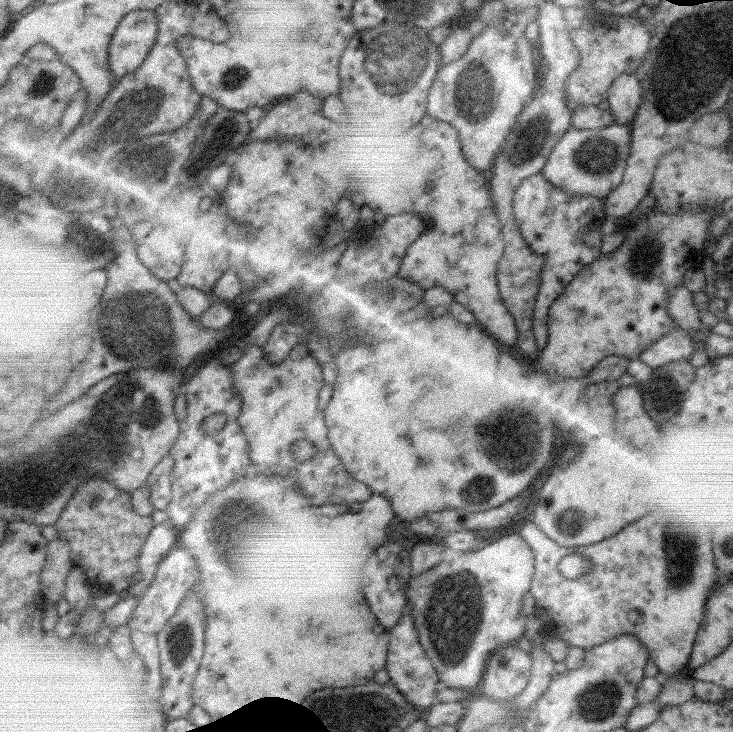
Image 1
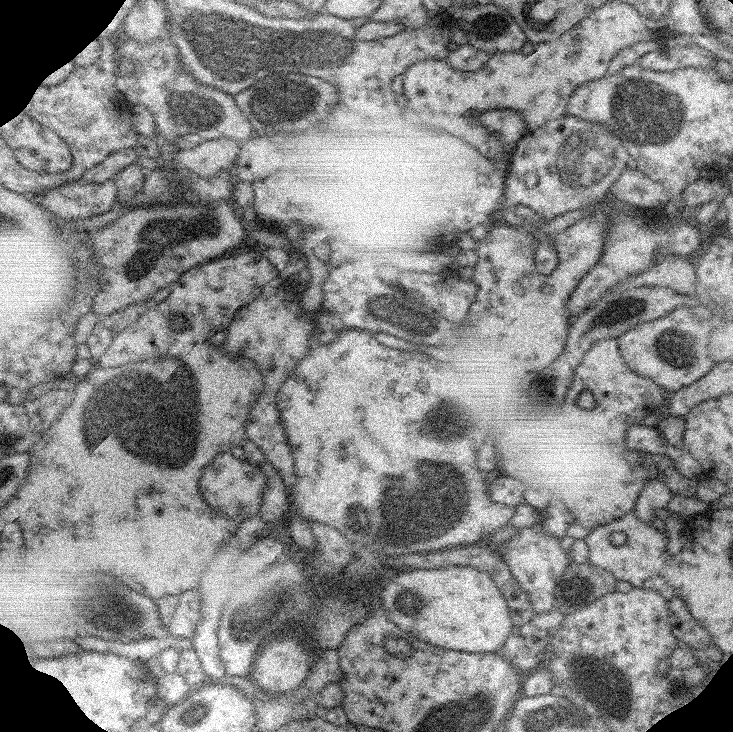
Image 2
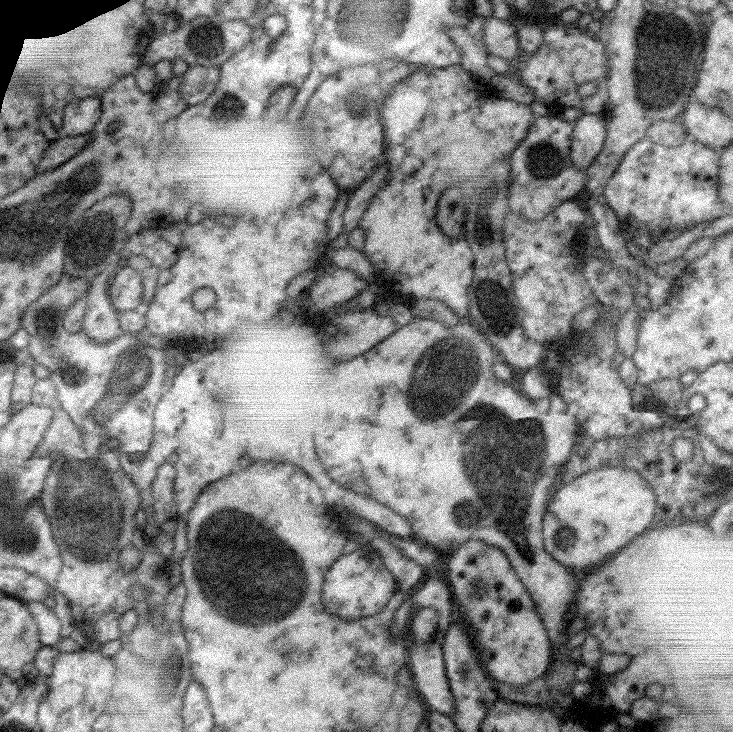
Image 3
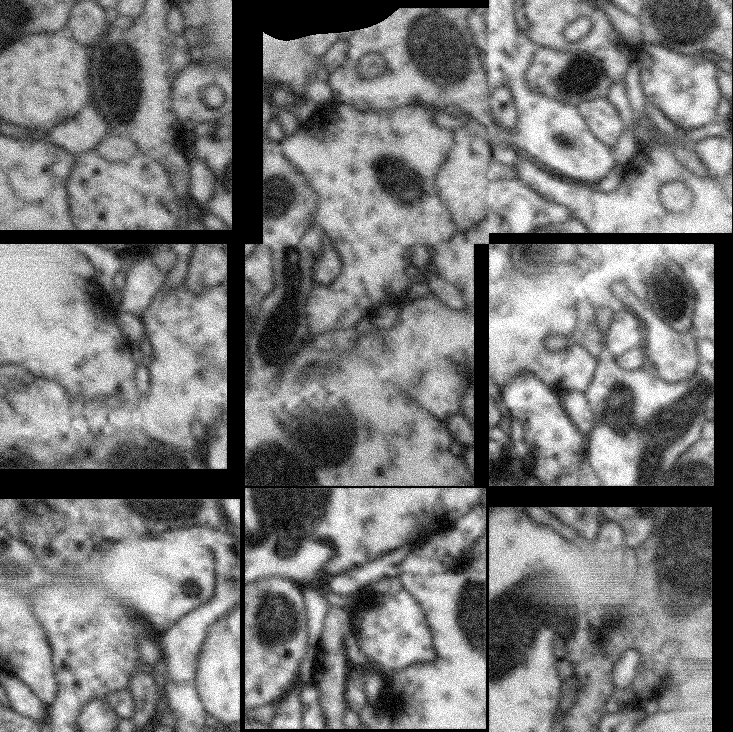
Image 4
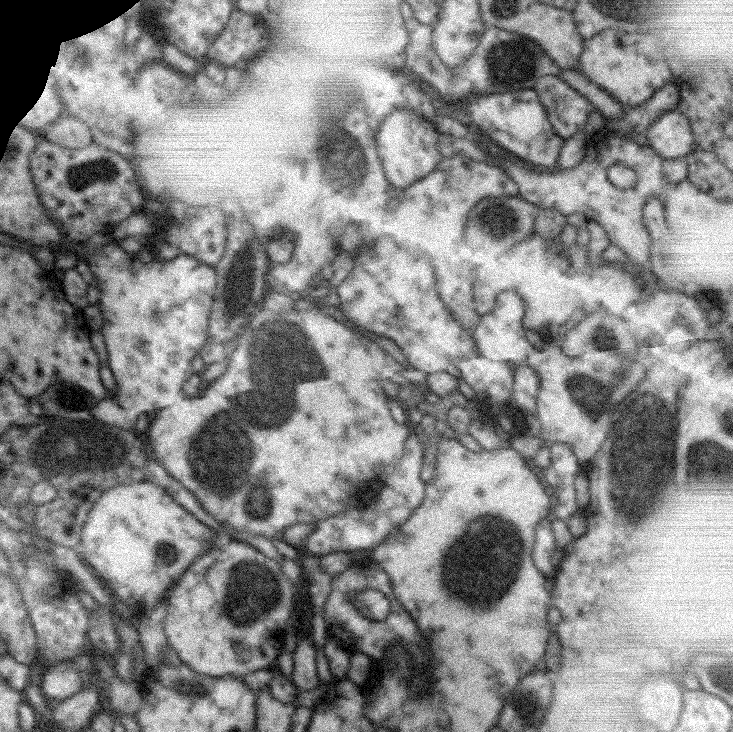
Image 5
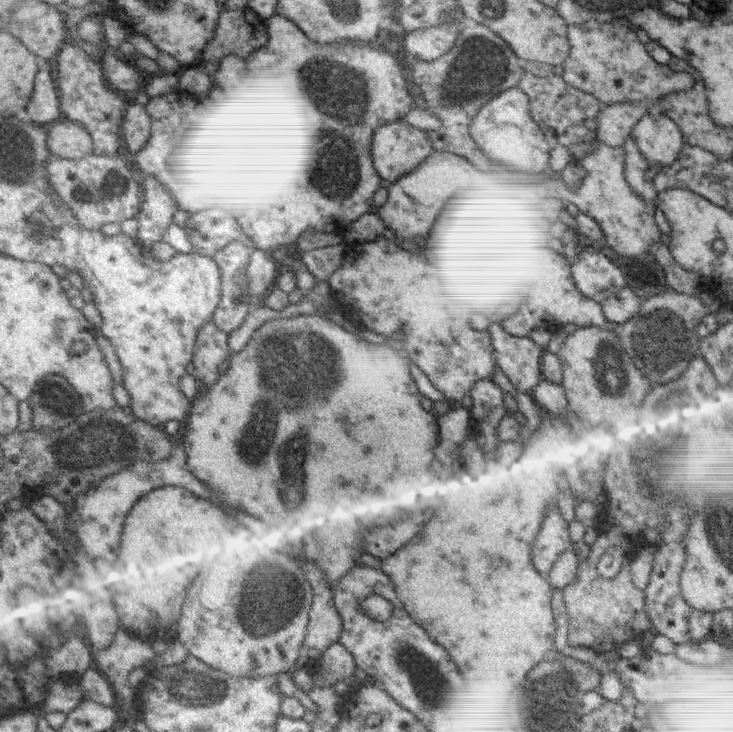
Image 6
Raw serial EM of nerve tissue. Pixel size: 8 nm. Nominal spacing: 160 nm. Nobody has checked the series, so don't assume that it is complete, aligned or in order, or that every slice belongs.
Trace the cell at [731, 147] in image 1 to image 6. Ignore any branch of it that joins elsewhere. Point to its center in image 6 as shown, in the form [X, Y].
[43, 108]

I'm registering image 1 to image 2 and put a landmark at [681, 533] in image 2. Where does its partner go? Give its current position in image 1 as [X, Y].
[710, 293]

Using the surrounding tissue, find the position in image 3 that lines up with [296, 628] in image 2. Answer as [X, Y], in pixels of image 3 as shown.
[508, 628]

